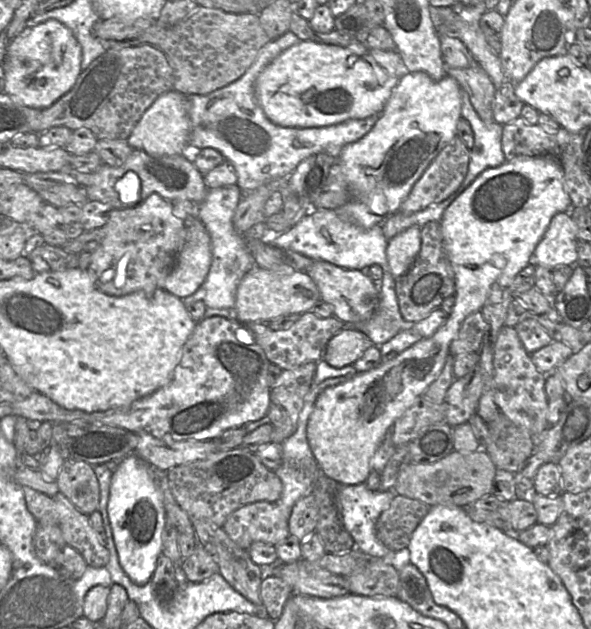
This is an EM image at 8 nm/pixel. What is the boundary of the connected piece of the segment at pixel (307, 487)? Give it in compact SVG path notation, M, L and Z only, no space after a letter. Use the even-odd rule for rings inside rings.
M352 376L328 378L317 386L311 385L309 392L306 394L303 400L303 408L299 414L295 433L290 438L285 439L282 443L280 443L282 446L283 460L281 466L276 470L276 474L282 483L283 491L276 504L280 507L287 521L295 503L312 492L313 480L320 471L320 468L313 457L307 439L307 426L310 416L314 410L316 400L326 388L344 383L351 377Z

